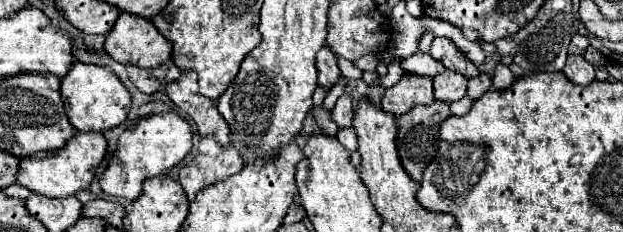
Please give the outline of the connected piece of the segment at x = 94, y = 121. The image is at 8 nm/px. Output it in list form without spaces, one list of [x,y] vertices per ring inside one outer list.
[[[76,61],[66,77],[62,77],[62,99],[64,109],[68,115],[68,121],[74,125],[76,131],[108,131],[122,121],[126,121],[128,111],[132,107],[132,95],[124,87],[124,83],[116,77],[116,73],[110,67],[100,65],[88,65]]]

